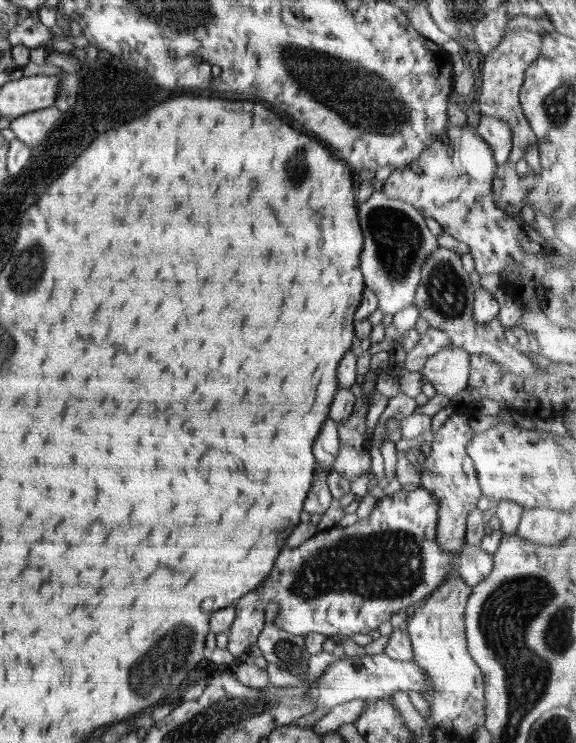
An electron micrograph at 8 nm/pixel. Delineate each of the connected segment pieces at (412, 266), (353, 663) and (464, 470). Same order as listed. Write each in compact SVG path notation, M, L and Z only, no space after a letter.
M374 191L365 202L356 207L364 235L362 256L360 256L360 270L364 284L376 294L379 302L377 308L380 308L384 315L396 314L414 304L416 289L421 279L421 268L429 254L439 247L437 236L428 229L420 211L410 204L386 196L383 191Z
M386 655L360 656L342 658L332 662L317 681L307 690L307 696L315 702L314 714L310 714L310 724L320 720L328 708L356 700L391 698L398 690L415 690L422 693L431 691L424 671L413 661L400 661Z
M460 403L452 411L448 420L444 421L444 424L430 440L432 449L430 454L425 456L425 463L420 474L421 482L419 486L429 490L440 505L436 542L450 556L460 554L460 548L465 544L468 514L474 511L478 499L483 495L477 470L467 453L468 443L475 435L469 424L472 413L474 413L472 405L464 403Z

